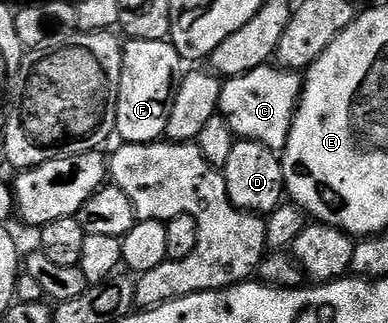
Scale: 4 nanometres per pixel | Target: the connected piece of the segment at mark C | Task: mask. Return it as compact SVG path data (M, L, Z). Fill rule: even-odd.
M276 65L251 69L251 73L243 73L239 77L222 82L217 110L238 140L250 139L280 153L285 150L287 137L291 133L302 86L303 79L300 74L286 71Z

